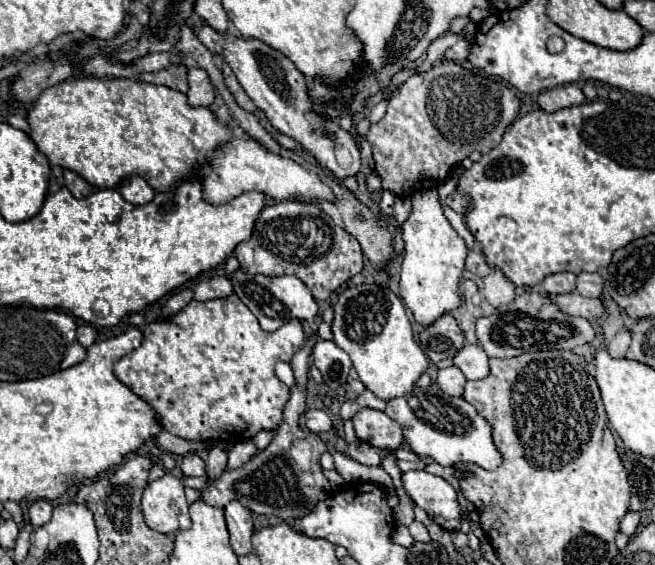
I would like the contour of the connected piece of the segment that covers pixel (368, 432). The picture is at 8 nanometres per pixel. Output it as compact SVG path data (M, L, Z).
M366 408L366 410L360 410L352 420L354 420L358 440L368 442L370 446L376 446L382 450L384 448L396 450L404 442L400 424L388 418L384 412Z

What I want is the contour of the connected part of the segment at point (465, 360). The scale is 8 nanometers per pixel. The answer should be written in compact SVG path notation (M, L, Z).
M472 344L462 346L462 350L454 356L454 366L458 366L468 380L486 378L490 372L486 352L480 346L472 346Z

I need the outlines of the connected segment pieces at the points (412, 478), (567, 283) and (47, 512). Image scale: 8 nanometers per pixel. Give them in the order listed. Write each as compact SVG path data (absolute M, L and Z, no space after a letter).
M410 470L402 474L406 494L414 504L426 510L426 514L444 530L460 528L460 504L458 492L444 478L428 474L424 470Z
M558 272L558 274L546 276L544 282L542 282L542 288L548 294L566 294L566 292L574 290L574 284L576 284L576 276L574 274L570 274L570 272Z
M36 500L30 504L30 522L42 526L52 518L52 504L48 500Z

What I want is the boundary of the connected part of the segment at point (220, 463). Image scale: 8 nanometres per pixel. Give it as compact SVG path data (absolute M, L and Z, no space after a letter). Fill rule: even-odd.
M214 446L208 450L208 462L206 462L206 474L210 480L218 478L222 474L222 470L226 468L226 460L228 460L228 452Z

